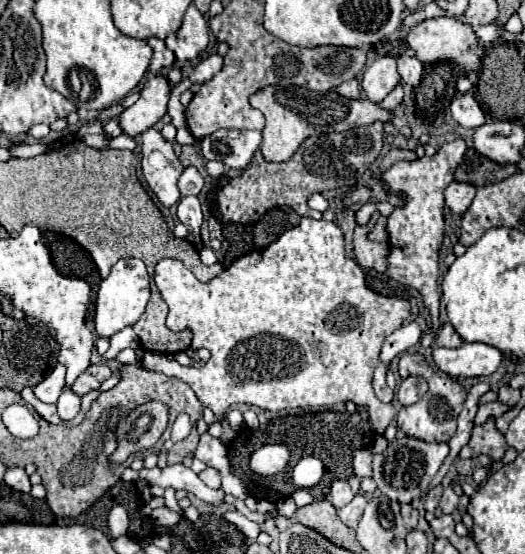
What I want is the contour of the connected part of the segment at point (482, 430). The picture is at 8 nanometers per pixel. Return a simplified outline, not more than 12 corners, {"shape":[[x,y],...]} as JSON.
{"shape":[[495,421],[473,427],[459,457],[481,453],[499,461],[507,451]]}

